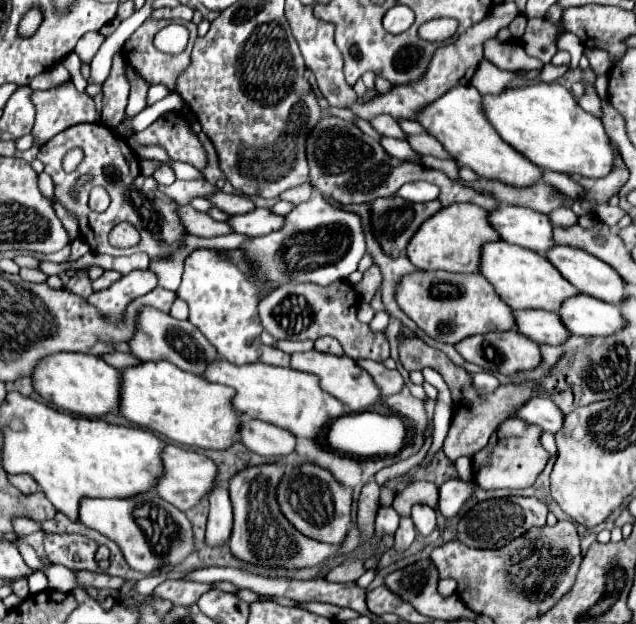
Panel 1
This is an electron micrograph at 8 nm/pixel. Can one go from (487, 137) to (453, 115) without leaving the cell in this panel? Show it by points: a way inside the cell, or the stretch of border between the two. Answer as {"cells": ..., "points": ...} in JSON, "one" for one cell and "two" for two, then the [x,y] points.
{"cells":"one","points":[[470,132]]}

